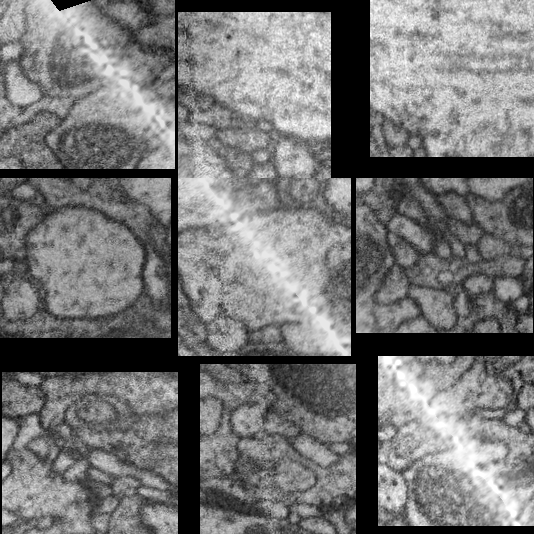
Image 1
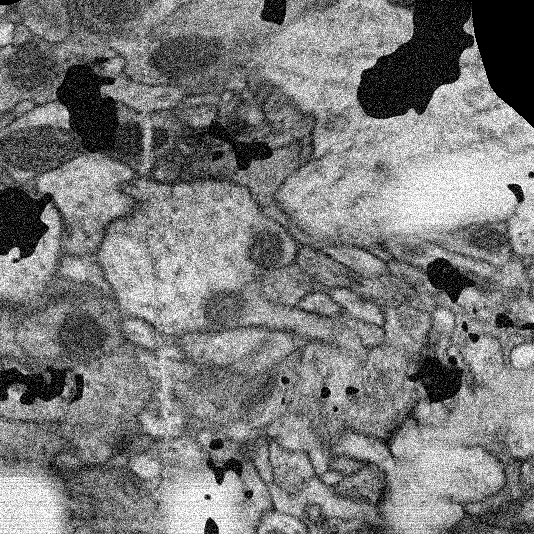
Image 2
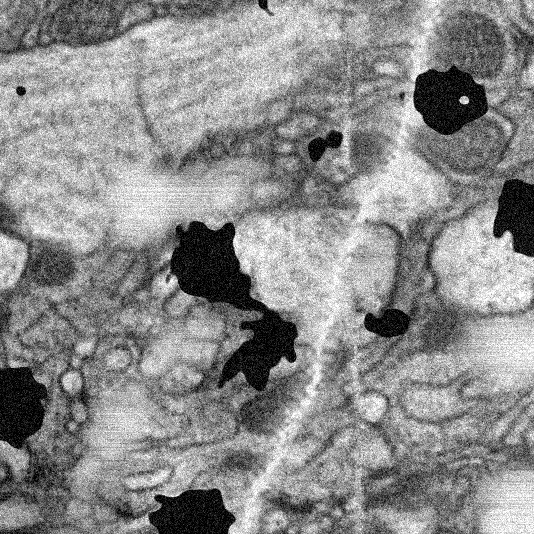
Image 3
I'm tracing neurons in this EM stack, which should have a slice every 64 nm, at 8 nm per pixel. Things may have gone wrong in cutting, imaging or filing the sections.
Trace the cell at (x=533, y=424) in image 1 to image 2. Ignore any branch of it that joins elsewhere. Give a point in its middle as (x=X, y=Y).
(x=459, y=476)

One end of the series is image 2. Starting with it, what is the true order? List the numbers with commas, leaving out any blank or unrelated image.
2, 3, 1

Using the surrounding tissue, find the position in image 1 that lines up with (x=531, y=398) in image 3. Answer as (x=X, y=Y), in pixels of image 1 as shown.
(x=68, y=436)

